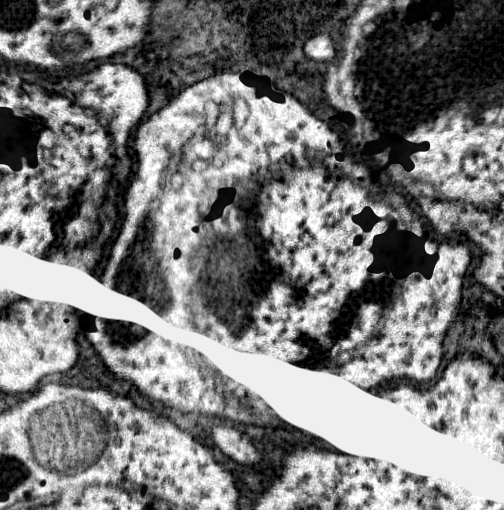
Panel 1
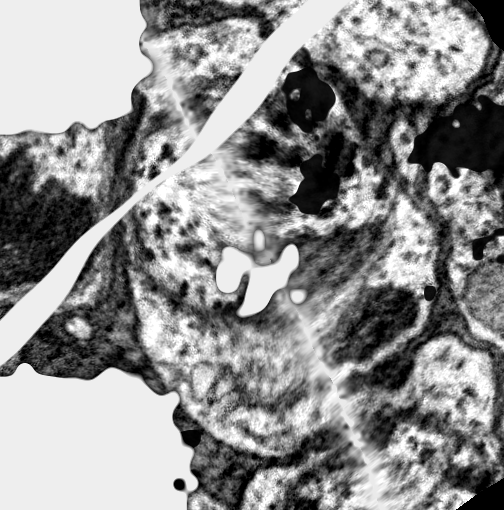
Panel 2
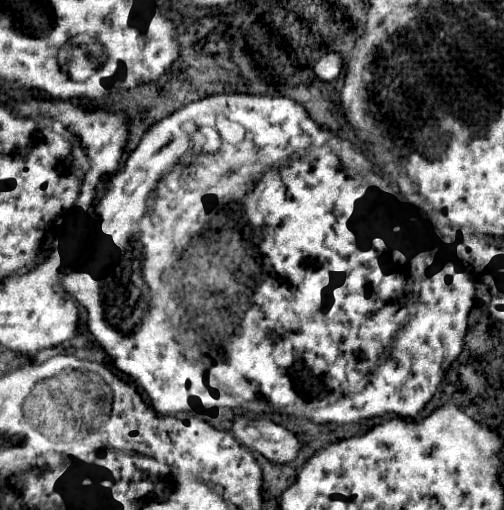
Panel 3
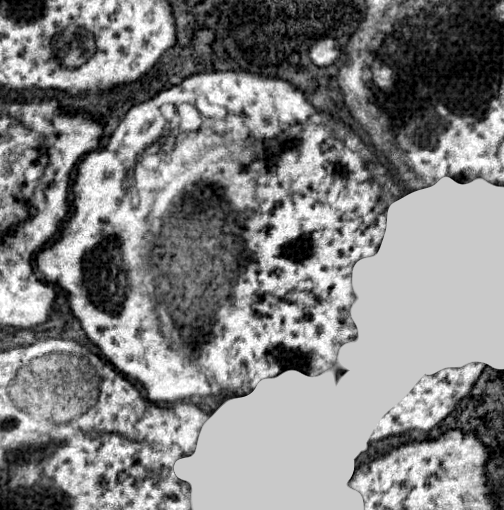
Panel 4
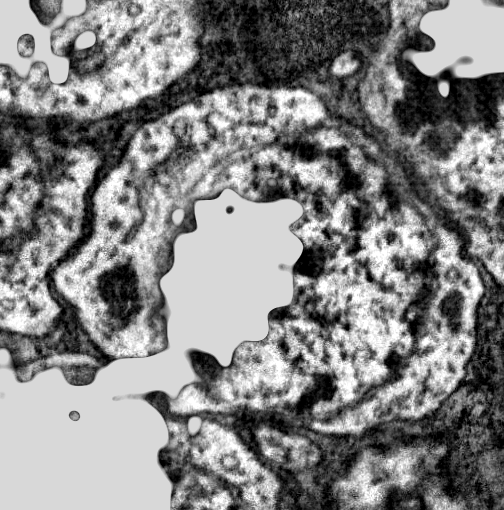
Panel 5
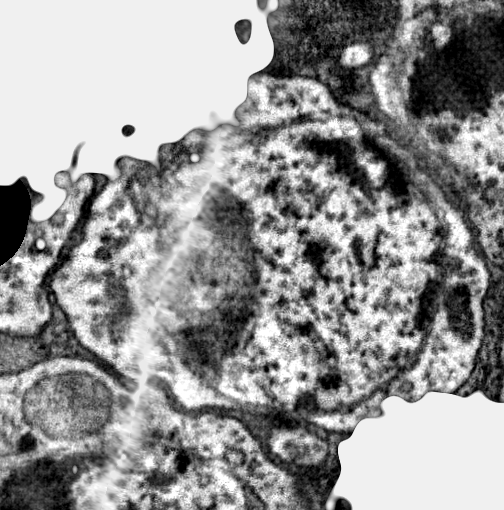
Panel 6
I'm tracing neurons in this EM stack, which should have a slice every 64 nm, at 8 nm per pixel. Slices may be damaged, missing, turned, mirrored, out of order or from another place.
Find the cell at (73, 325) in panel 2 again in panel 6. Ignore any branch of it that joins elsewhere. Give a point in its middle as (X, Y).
(356, 55)

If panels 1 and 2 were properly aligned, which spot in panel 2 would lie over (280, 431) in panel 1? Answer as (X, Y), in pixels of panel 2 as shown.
(373, 154)

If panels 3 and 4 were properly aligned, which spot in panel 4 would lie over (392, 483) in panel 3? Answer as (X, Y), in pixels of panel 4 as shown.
(405, 496)

